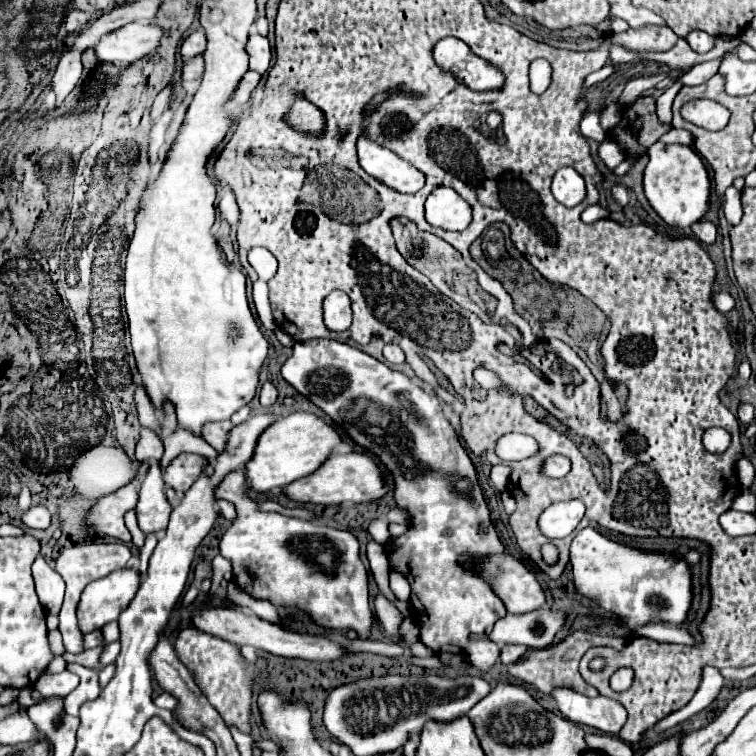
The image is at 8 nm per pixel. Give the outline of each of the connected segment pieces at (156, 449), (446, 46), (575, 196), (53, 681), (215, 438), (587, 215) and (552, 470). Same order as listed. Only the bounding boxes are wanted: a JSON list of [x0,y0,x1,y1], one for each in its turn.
[[135,429,164,461],[433,37,504,91],[552,167,586,207],[34,670,80,697],[202,421,232,451],[582,205,610,223],[544,455,570,479]]

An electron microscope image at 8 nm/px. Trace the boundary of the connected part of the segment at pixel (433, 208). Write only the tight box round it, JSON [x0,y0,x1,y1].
[425,187,472,231]

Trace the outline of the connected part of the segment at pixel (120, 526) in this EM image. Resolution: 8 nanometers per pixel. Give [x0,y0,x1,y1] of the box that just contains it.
[86,463,150,543]

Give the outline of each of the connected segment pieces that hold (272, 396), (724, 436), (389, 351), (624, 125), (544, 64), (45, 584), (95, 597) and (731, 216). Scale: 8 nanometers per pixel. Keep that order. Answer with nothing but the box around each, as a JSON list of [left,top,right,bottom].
[[260,381,278,407],[702,427,731,453],[384,345,404,365],[612,97,670,155],[530,59,552,93],[32,557,64,615],[78,569,140,633],[724,187,742,225]]

